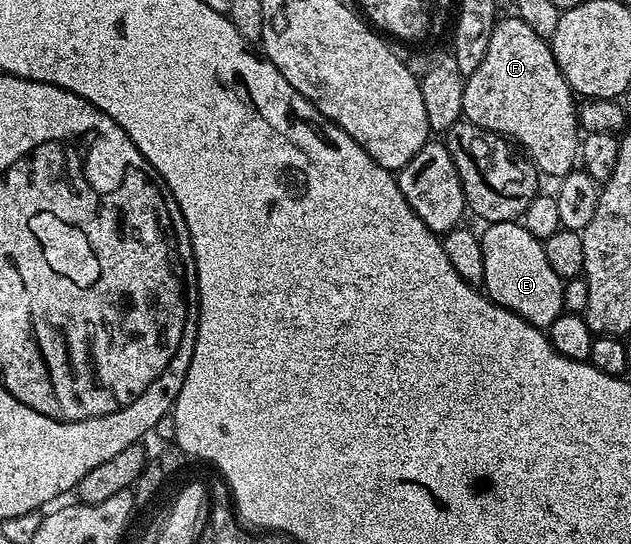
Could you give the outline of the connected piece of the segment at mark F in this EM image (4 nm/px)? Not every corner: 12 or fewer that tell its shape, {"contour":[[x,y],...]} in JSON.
{"contour":[[499,18],[462,114],[526,146],[543,176],[579,162],[575,92],[553,46]]}

